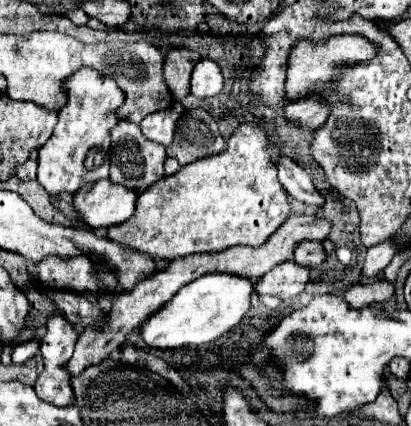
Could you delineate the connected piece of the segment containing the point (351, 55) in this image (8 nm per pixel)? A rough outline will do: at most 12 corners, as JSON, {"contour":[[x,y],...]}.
{"contour":[[362,35],[298,41],[288,55],[286,99],[334,83],[346,65],[370,61]]}

